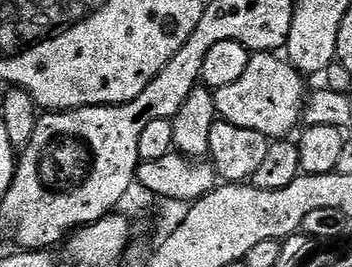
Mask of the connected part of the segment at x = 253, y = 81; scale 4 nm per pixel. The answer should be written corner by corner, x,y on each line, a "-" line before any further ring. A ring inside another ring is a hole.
277,52
254,53
244,75
240,75
236,83
213,90
216,111
221,120
236,123
236,127
260,131
260,135
271,139
286,139
299,128
303,120
308,100
306,81
307,78
285,56

